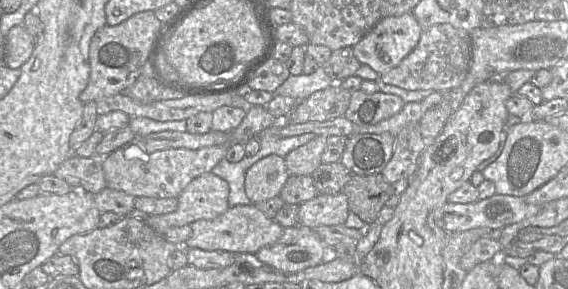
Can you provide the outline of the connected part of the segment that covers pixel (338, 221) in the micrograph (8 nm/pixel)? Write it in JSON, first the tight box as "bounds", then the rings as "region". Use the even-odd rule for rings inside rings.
{"bounds":[298,192,349,229],"region":[[[343,192],[335,195],[317,194],[313,199],[299,205],[298,225],[310,229],[314,229],[322,225],[344,225],[348,218],[349,212],[348,199]]]}

